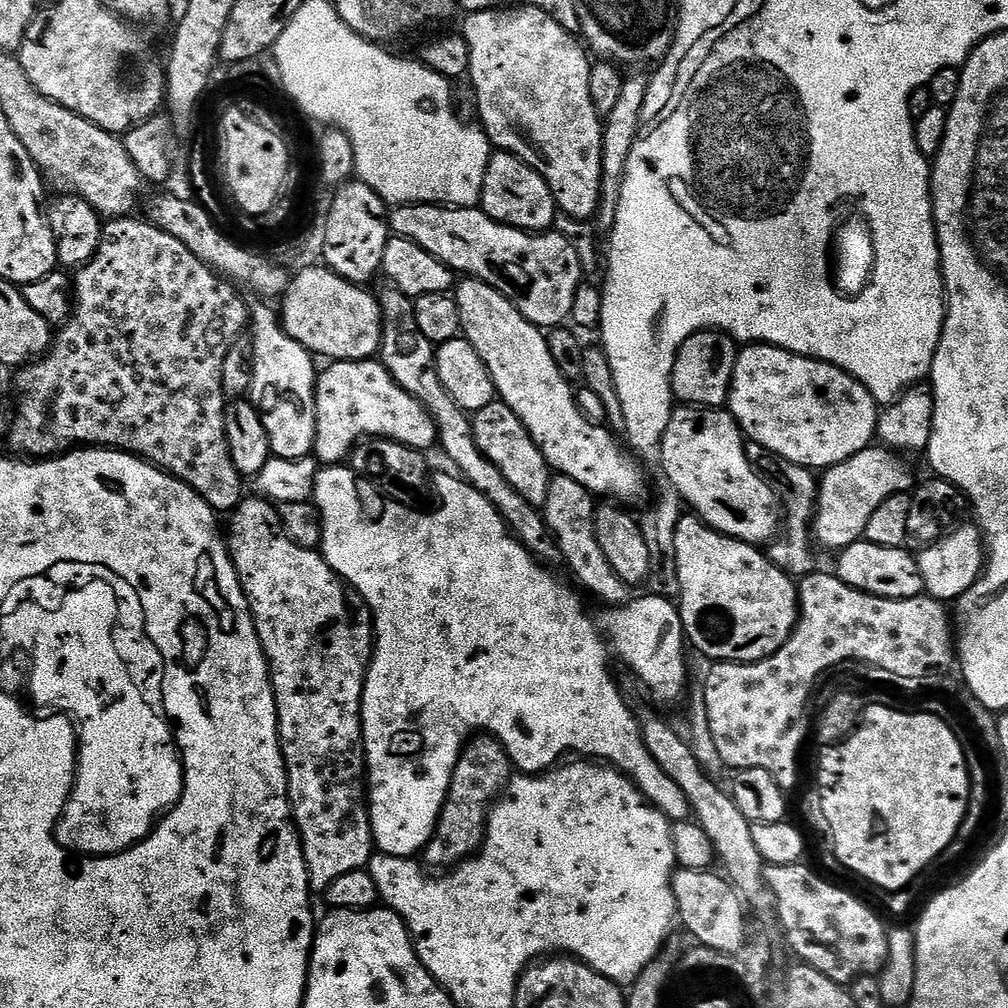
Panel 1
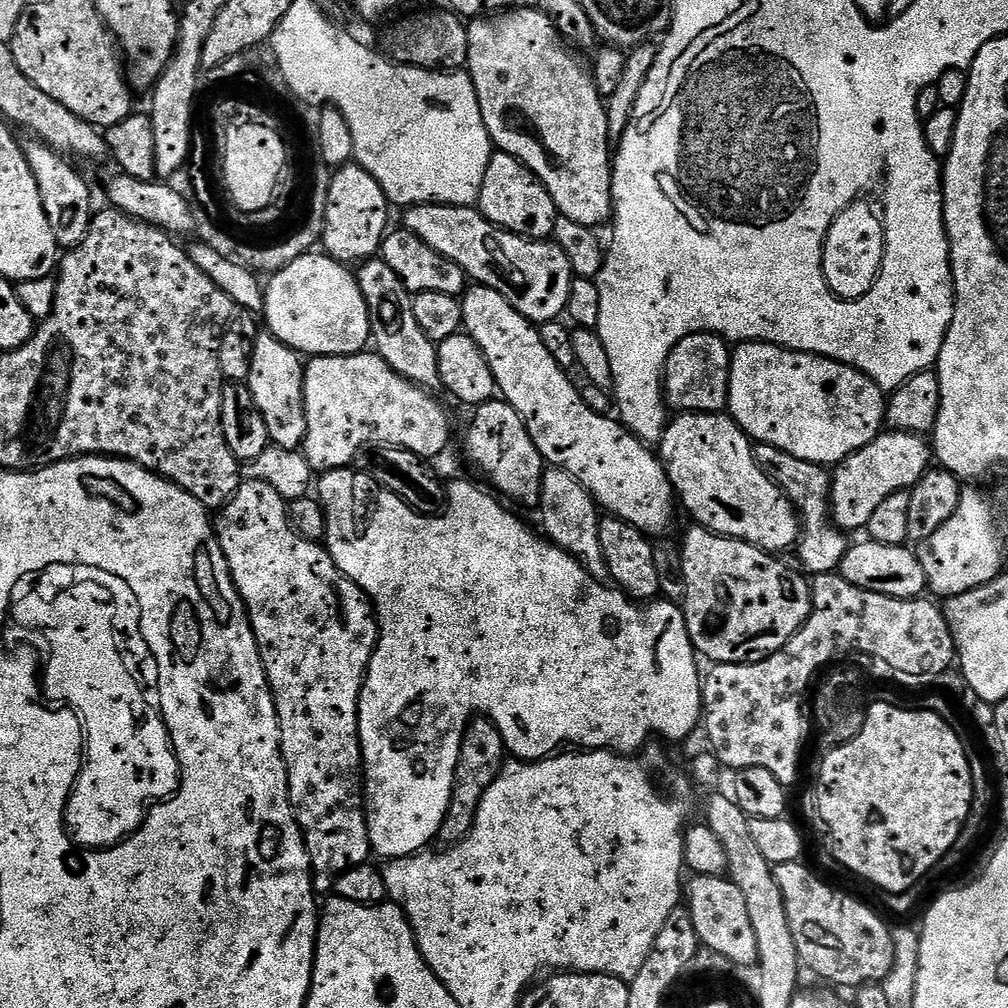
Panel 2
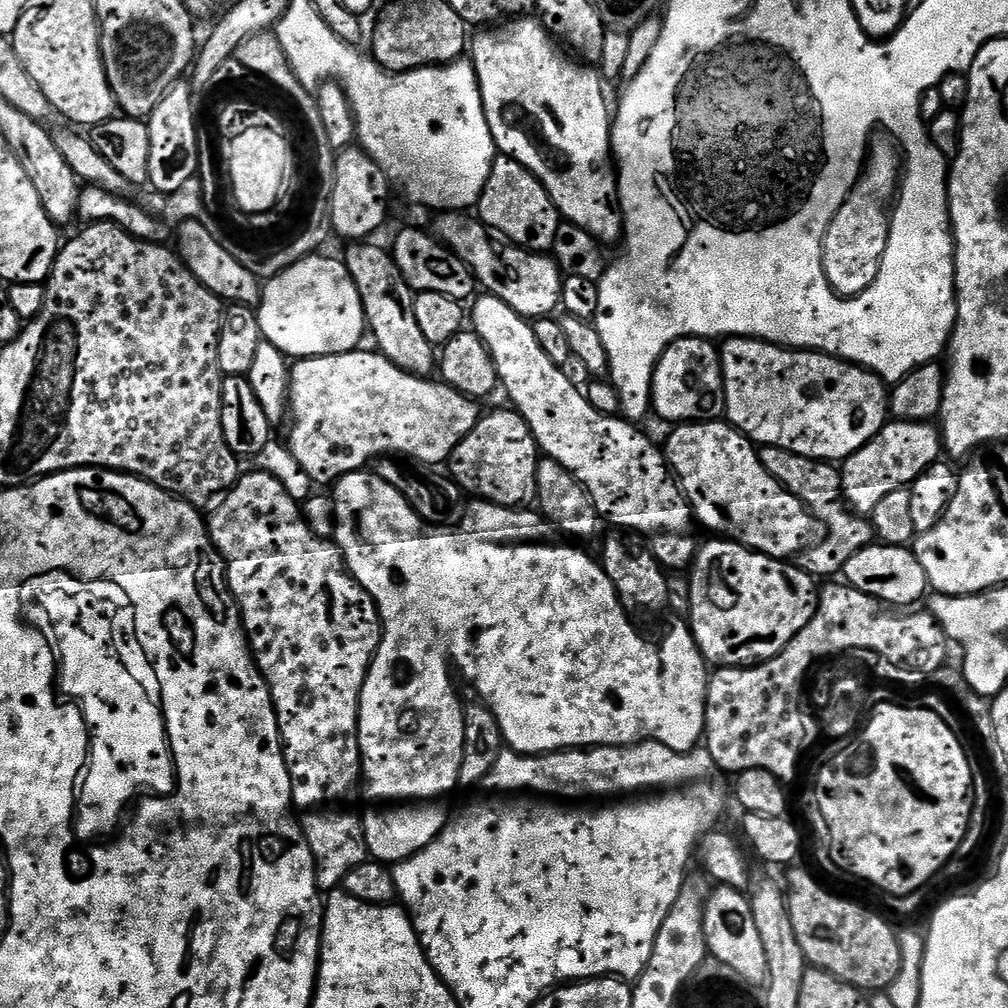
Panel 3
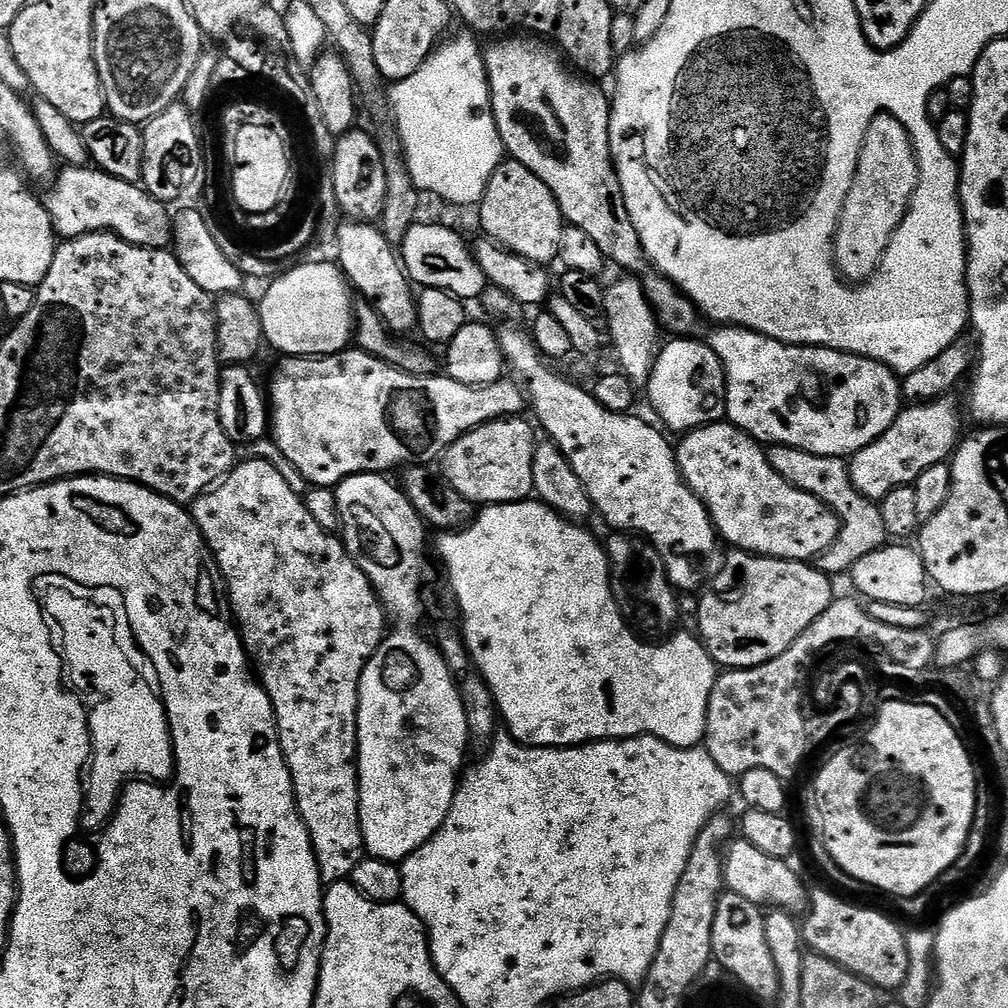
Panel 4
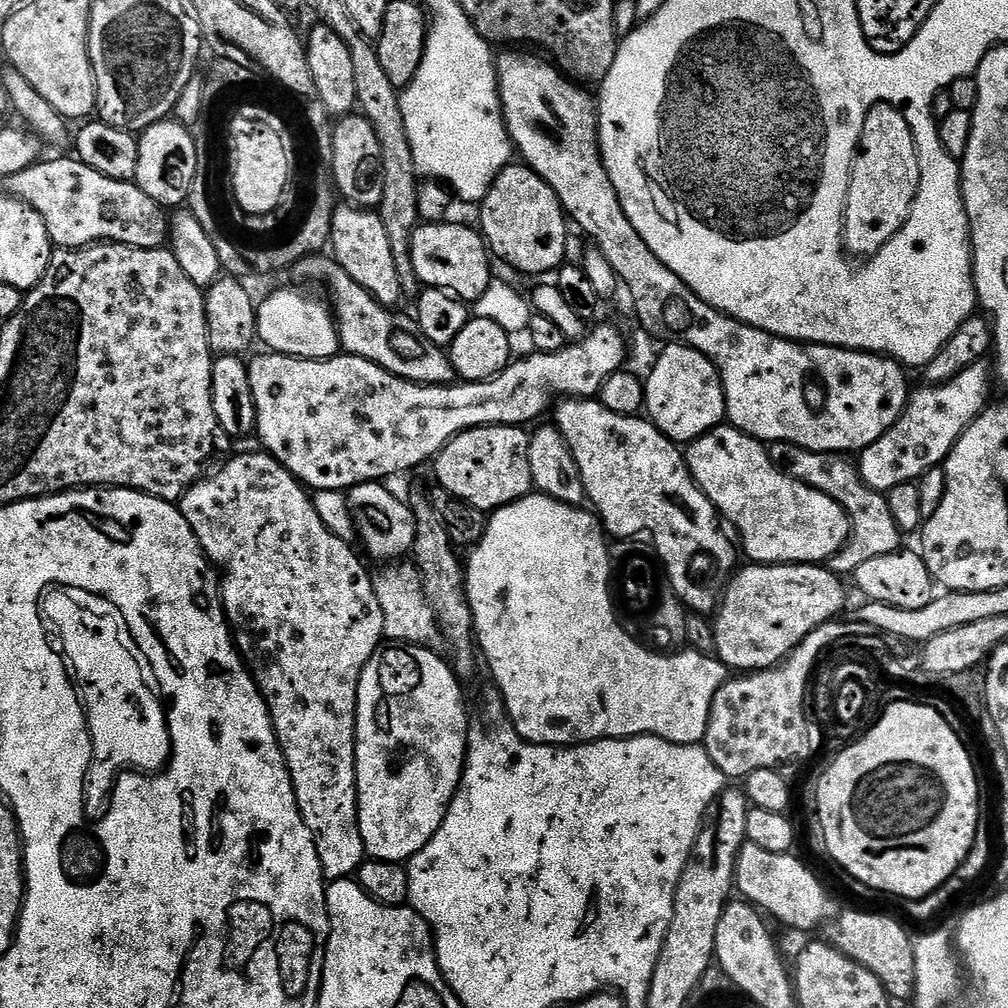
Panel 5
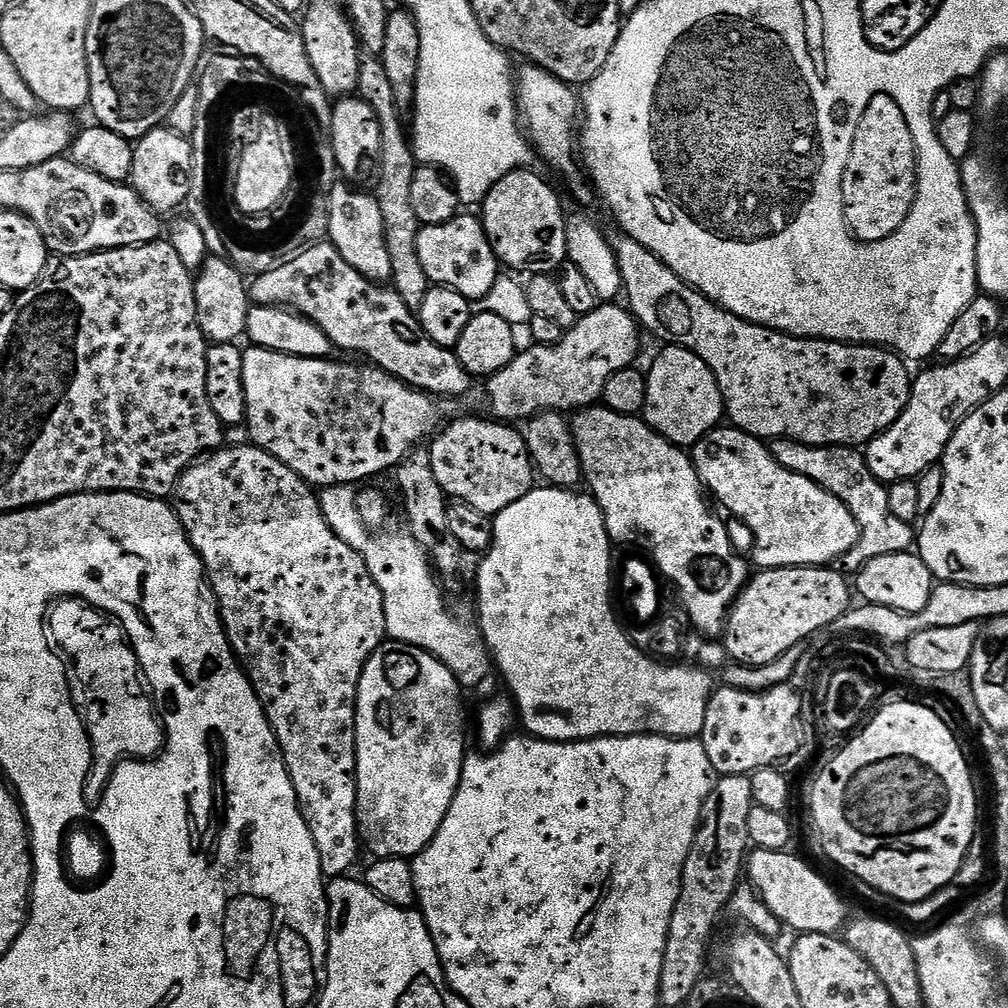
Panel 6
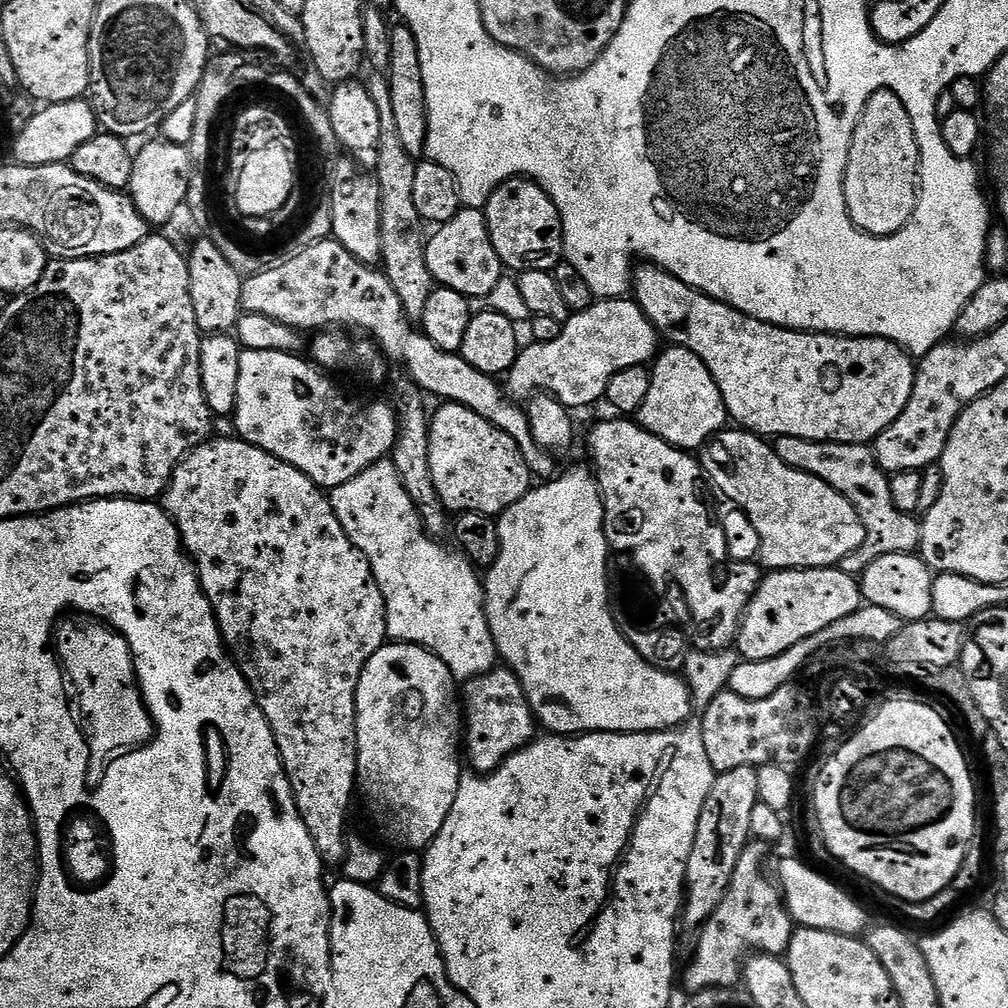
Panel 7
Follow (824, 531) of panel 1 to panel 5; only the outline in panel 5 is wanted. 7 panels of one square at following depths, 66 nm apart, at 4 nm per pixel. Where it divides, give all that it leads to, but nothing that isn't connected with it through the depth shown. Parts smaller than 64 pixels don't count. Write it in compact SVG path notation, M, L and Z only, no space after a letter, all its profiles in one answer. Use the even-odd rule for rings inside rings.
M984 362L971 364L950 378L950 382L928 384L909 395L904 413L896 424L890 426L878 442L859 453L858 467L866 486L886 494L894 490L894 486L919 481L925 472L943 465L960 435L989 407L988 395L992 392L994 376L986 365Z

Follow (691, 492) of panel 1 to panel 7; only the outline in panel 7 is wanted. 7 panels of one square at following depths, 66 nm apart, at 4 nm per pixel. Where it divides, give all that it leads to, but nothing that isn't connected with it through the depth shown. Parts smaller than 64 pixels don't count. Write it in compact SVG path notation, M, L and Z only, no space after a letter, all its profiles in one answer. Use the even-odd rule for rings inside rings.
M721 430L699 449L698 459L700 466L704 470L704 475L709 481L716 483L716 488L729 500L732 504L737 504L742 511L748 515L748 520L752 523L752 528L756 531L756 536L760 539L760 557L759 563L768 570L787 570L789 568L830 568L839 566L843 560L850 554L854 554L854 550L858 550L858 546L862 546L864 541L864 527L862 526L862 518L858 518L858 510L854 510L854 506L850 506L850 502L846 498L842 498L842 494L838 494L838 490L834 490L834 486L830 486L826 482L822 482L822 478L811 476L809 472L802 470L794 470L790 466L786 466L786 462L782 462L782 458L778 458L775 447L767 439L755 436L753 432L743 430L735 430L736 432L728 432L729 430Z

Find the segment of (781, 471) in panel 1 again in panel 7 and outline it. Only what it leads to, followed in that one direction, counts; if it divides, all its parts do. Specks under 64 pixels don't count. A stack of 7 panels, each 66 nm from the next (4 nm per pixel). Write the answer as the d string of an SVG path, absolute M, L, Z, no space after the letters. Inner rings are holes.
M778 436L775 437L774 447L778 458L782 458L782 462L786 462L786 466L822 478L822 482L834 486L834 490L838 490L838 494L842 494L842 498L846 498L850 502L850 506L854 506L854 510L858 510L858 518L862 518L864 527L864 541L862 546L858 546L858 550L854 550L854 554L850 554L840 563L839 567L843 572L859 577L874 562L878 562L878 558L882 558L886 554L902 554L903 552L912 554L919 549L920 520L913 513L903 512L898 510L898 506L894 506L894 498L890 498L889 473L882 471L877 466L875 451L868 444L835 444L806 438Z

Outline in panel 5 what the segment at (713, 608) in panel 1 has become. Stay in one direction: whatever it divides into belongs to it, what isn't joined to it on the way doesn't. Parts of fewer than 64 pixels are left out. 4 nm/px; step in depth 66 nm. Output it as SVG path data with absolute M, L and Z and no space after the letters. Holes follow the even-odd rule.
M749 563L748 568L741 567L739 571L733 575L728 582L728 587L724 590L724 595L714 612L714 623L712 624L712 634L716 639L715 655L718 657L719 663L729 664L732 668L740 668L741 673L751 674L759 672L765 668L775 668L783 661L785 656L789 656L797 646L802 642L802 638L806 638L806 634L810 634L814 630L818 630L818 626L823 624L831 624L837 619L836 616L844 608L844 584L845 581L841 577L833 574L828 567L819 564L754 564Z

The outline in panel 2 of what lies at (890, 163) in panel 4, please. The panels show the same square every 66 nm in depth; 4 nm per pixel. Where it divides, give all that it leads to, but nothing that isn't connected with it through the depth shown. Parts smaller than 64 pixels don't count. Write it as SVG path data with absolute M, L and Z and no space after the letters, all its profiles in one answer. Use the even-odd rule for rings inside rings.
M857 202L844 208L834 218L824 236L824 280L830 291L841 300L860 300L880 277L884 261L884 222L879 211Z

